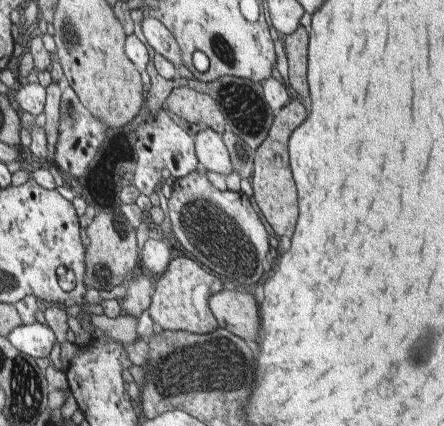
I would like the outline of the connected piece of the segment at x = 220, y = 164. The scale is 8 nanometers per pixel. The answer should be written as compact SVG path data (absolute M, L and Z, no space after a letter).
M202 129L196 135L194 146L200 168L205 172L228 175L234 171L222 135L211 129Z

